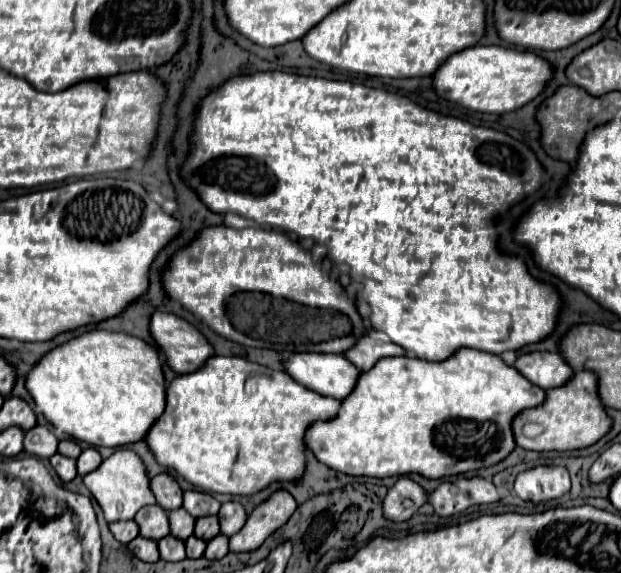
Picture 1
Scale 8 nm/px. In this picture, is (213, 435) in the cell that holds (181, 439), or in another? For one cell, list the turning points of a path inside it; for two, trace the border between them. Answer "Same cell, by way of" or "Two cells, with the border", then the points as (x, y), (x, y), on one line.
Same cell, by way of (197, 443)

